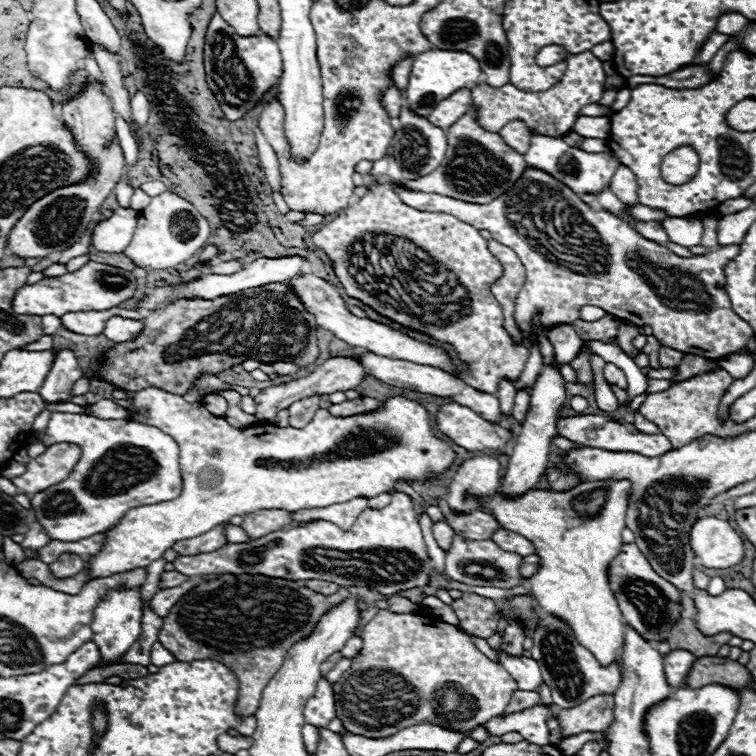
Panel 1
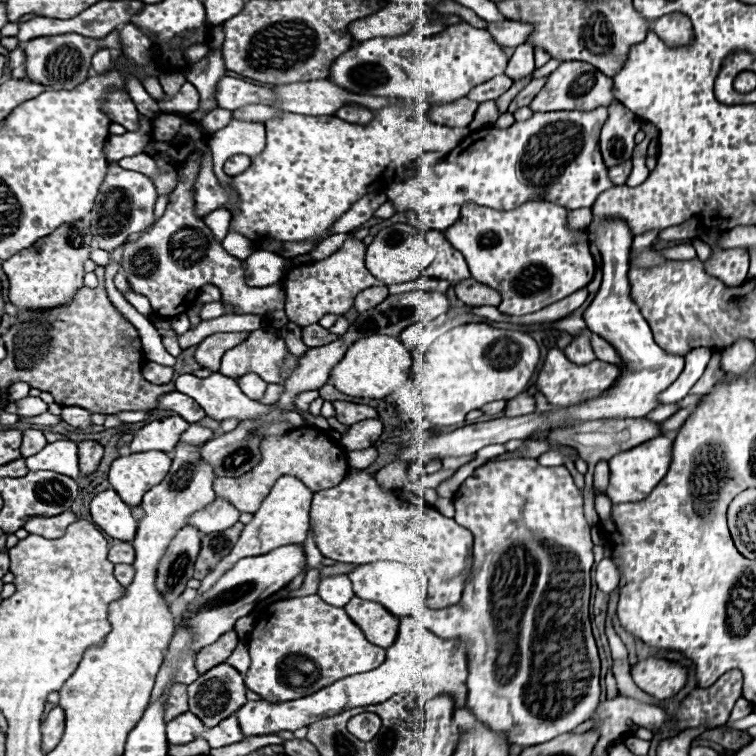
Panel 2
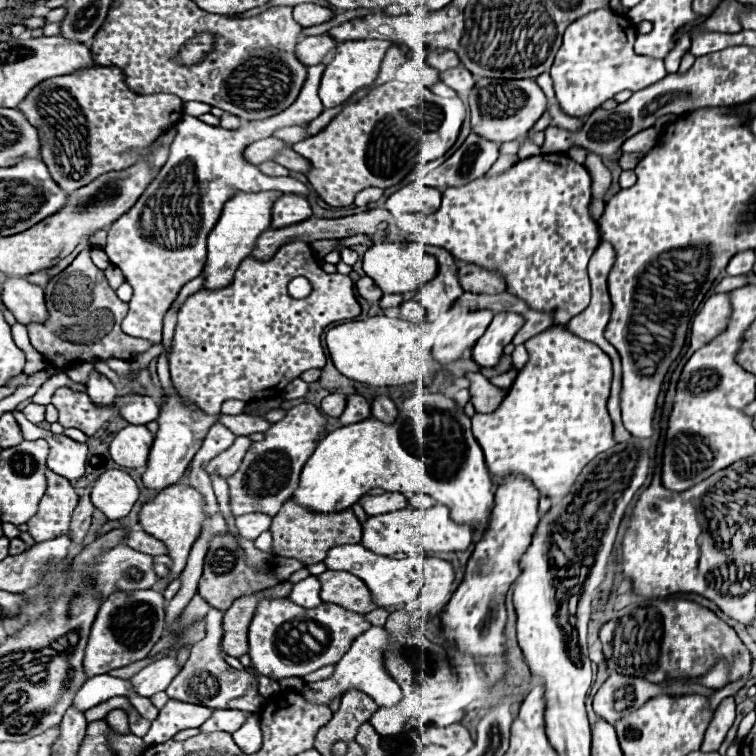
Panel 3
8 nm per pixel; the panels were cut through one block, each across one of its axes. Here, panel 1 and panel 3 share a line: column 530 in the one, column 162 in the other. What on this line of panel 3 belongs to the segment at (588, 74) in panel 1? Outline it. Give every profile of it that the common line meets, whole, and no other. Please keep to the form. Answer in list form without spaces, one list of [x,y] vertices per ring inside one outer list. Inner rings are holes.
[[[88,66],[66,76],[54,76],[34,86],[22,100],[22,104],[18,104],[18,110],[26,116],[26,120],[30,120],[30,124],[34,124],[34,128],[38,128],[42,162],[48,166],[48,172],[52,174],[54,182],[62,190],[74,192],[106,172],[146,162],[148,146],[164,130],[180,122],[184,102],[176,94],[144,94],[144,96],[134,94],[126,88],[120,68]]]

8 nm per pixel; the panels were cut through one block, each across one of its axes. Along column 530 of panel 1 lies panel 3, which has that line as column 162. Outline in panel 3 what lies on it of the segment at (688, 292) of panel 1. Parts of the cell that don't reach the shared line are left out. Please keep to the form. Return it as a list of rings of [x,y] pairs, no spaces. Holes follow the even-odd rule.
[[[330,58],[308,68],[308,78],[300,90],[300,96],[278,116],[252,120],[238,130],[208,126],[194,116],[182,116],[182,122],[176,124],[178,134],[170,146],[168,162],[162,166],[138,202],[112,224],[108,230],[108,242],[104,246],[110,262],[122,270],[124,280],[134,290],[130,310],[122,320],[122,330],[128,336],[138,336],[150,340],[152,344],[160,344],[162,318],[174,302],[178,290],[202,272],[206,260],[206,238],[218,222],[226,200],[230,200],[234,192],[282,190],[284,194],[310,194],[308,188],[294,178],[264,176],[254,164],[244,162],[242,152],[248,144],[272,136],[272,132],[278,128],[308,124],[322,114],[318,84],[328,62]]]

